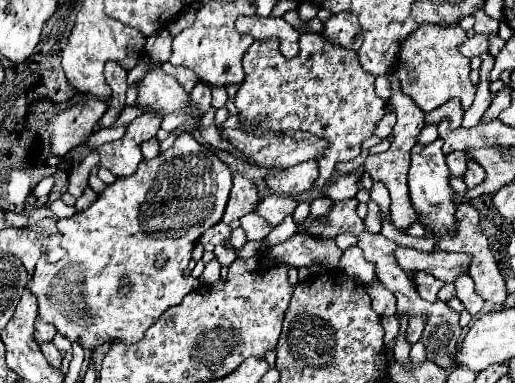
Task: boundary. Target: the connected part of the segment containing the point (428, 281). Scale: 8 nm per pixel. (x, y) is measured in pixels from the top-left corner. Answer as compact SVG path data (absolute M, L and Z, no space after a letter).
M422 271L414 273L414 283L416 283L418 295L420 295L422 299L430 301L430 303L436 301L436 293L438 293L438 289L444 285L444 283L440 283L440 279L436 279L434 275L428 275L428 273L422 273Z

